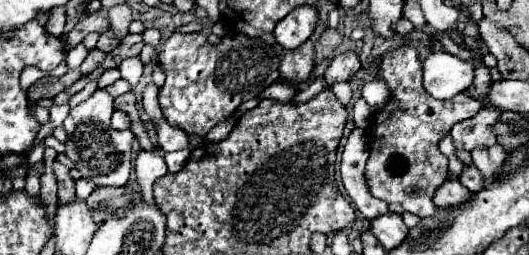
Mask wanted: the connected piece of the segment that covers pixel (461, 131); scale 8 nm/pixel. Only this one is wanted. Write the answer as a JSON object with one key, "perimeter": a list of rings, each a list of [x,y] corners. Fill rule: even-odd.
{"perimeter":[[[482,108],[476,116],[456,123],[450,131],[455,148],[472,152],[474,148],[490,148],[492,144],[496,144],[494,134],[496,120],[498,120],[496,110]]]}

